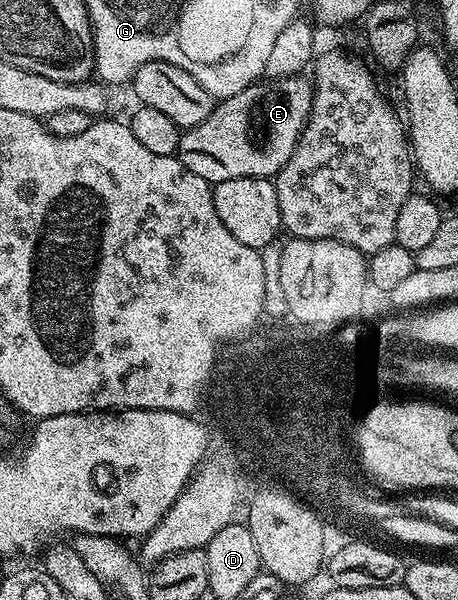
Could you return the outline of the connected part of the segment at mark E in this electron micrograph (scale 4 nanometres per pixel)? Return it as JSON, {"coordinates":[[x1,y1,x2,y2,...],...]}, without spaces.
{"coordinates":[[300,74,264,79,238,91,238,95,217,100,210,115,206,115,202,123,181,132,175,156,179,157,182,167,186,167,186,171,194,171,194,175,202,175,202,179,209,183,243,177,275,178,293,154,312,109,313,82,306,78,307,76]]}

